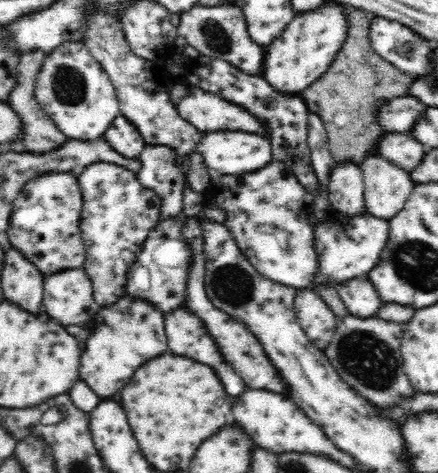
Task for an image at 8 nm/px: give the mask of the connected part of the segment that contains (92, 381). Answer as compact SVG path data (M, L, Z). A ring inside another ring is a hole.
M122 297L113 305L101 307L93 316L89 340L85 341L78 369L79 380L85 382L97 396L111 398L147 360L169 352L163 332L163 313L149 302Z

